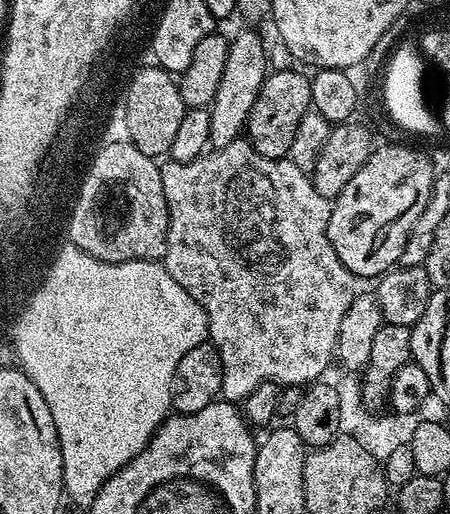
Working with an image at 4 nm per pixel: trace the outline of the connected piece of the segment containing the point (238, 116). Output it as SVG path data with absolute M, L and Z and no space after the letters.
M240 32L231 39L228 46L225 71L222 72L221 83L215 92L212 105L208 108L210 114L209 145L220 149L241 137L248 123L252 105L268 75L268 52L260 36L256 32Z

